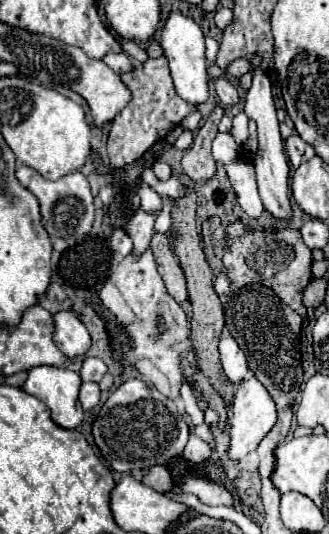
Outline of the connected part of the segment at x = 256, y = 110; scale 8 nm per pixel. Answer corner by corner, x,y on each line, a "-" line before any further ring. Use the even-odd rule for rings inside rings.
253,57
253,85
247,91
245,97
245,113
249,119
255,119
257,129
259,129
259,149
255,153
253,165
257,173
257,185
259,185
259,195
263,201
263,207
267,213
271,213
279,221
287,221
293,217
291,201
289,201
289,161
283,149
283,139
279,135
279,121
273,105
273,95
271,95
271,81
265,71
259,69
259,57

